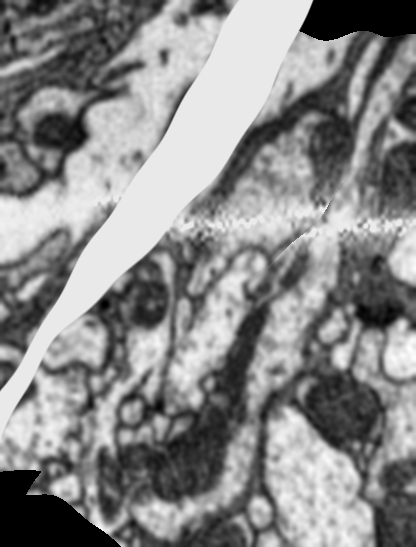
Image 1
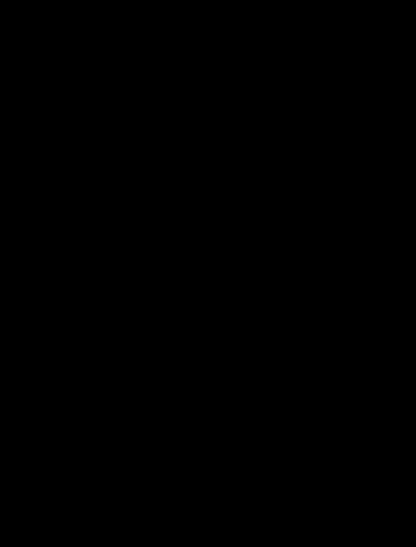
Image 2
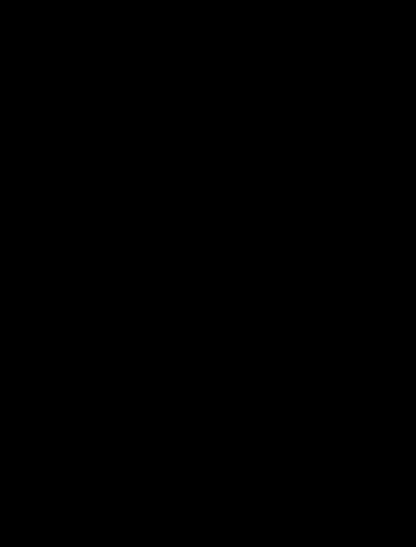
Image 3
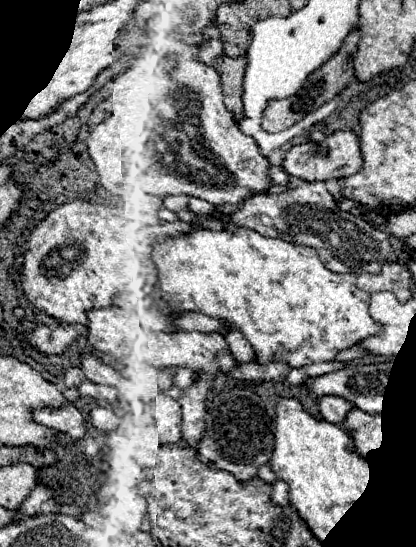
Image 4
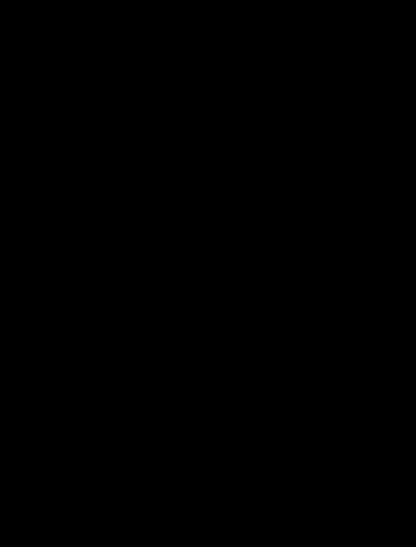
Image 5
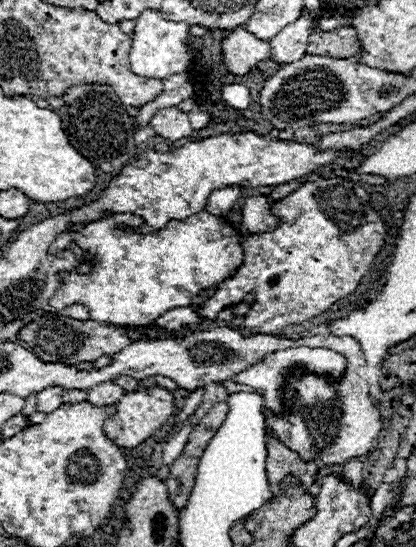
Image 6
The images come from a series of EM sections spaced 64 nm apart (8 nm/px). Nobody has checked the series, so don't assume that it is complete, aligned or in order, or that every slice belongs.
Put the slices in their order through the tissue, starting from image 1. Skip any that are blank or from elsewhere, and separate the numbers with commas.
1, 6, 4

